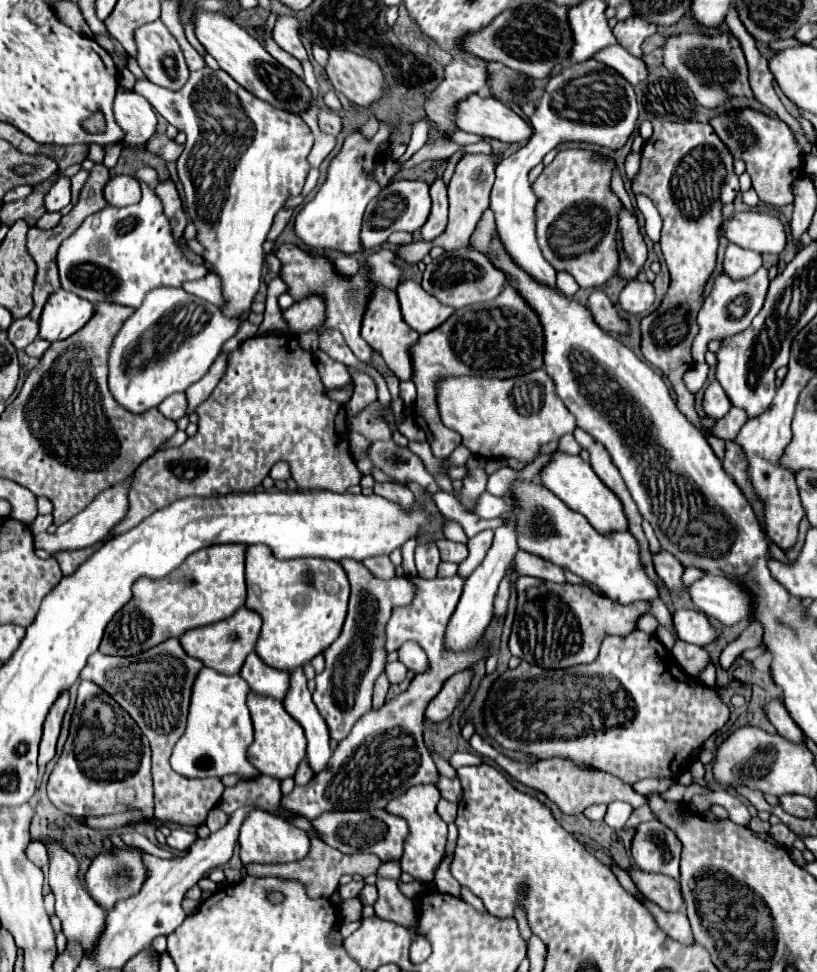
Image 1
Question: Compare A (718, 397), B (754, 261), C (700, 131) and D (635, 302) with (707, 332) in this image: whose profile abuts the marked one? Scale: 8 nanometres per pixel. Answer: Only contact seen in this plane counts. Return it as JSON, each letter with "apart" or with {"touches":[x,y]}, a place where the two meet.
{"A":"apart","B":{"touches":[740,278]},"C":{"touches":[696,332]},"D":"apart"}

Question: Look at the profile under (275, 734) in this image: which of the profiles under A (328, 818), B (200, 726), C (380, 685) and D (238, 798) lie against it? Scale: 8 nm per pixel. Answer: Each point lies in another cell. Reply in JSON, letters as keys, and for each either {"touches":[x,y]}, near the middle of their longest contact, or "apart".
{"A":"apart","B":{"touches":[253,736]},"C":"apart","D":{"touches":[272,776]}}

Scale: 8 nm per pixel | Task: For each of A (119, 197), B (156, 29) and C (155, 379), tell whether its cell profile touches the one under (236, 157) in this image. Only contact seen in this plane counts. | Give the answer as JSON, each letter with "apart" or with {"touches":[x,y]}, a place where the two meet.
{"A":"apart","B":{"touches":[168,88]},"C":{"touches":[232,315]}}

